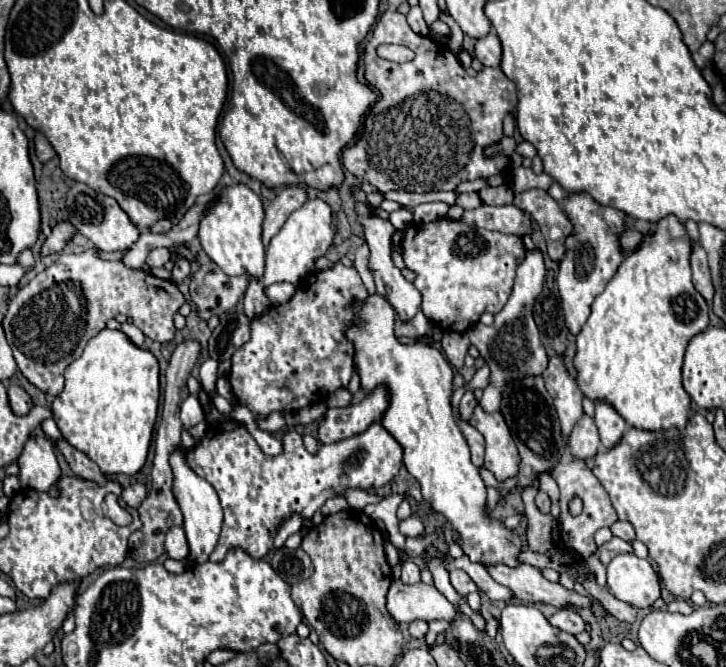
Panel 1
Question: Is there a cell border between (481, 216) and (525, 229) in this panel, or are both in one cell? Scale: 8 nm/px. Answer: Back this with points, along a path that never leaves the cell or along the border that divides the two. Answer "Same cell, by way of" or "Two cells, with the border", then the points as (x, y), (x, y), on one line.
Same cell, by way of (487, 209)

